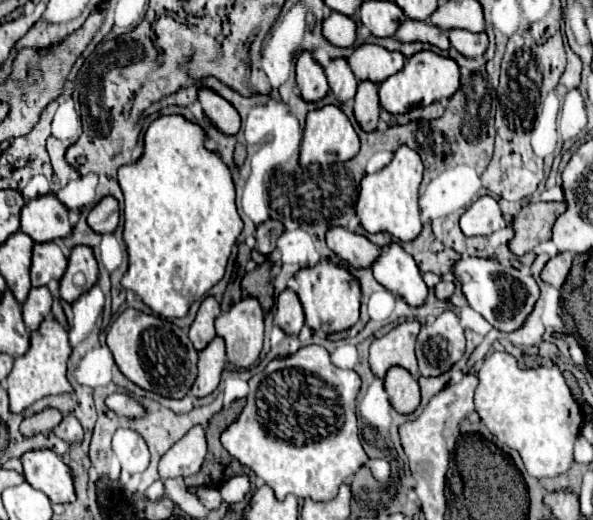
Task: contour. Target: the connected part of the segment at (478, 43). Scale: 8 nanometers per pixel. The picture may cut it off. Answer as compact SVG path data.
M450 30L448 38L450 38L452 48L456 48L466 58L478 58L488 48L488 36L484 32L472 34L466 30Z

